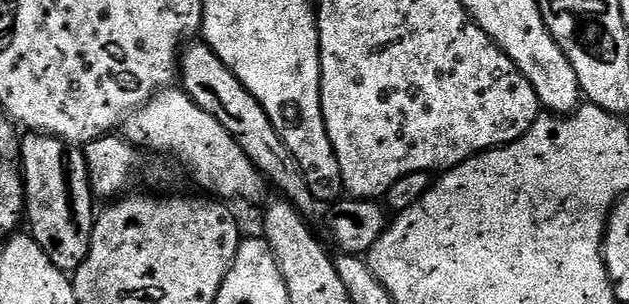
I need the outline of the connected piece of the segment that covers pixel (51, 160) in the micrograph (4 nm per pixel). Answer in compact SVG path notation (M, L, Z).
M27 132L19 145L21 175L25 193L25 220L31 223L29 234L49 254L57 270L74 274L89 254L89 242L97 219L96 197L91 190L91 175L82 147L47 136Z

